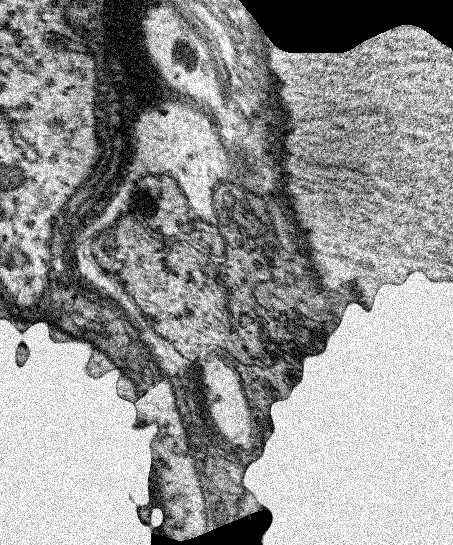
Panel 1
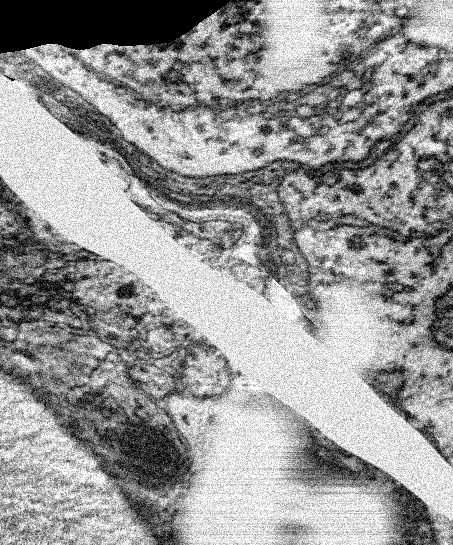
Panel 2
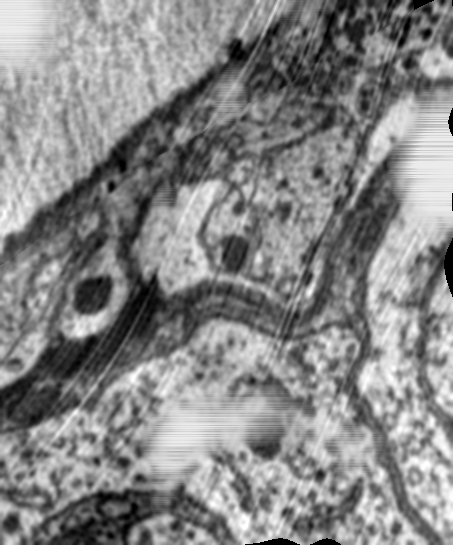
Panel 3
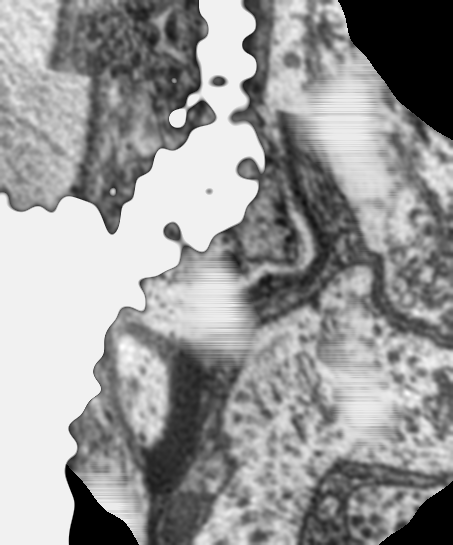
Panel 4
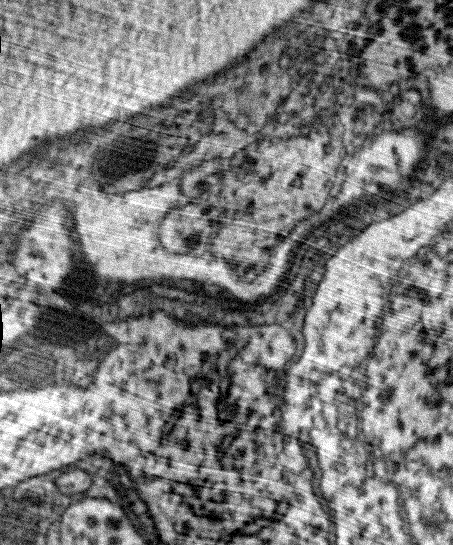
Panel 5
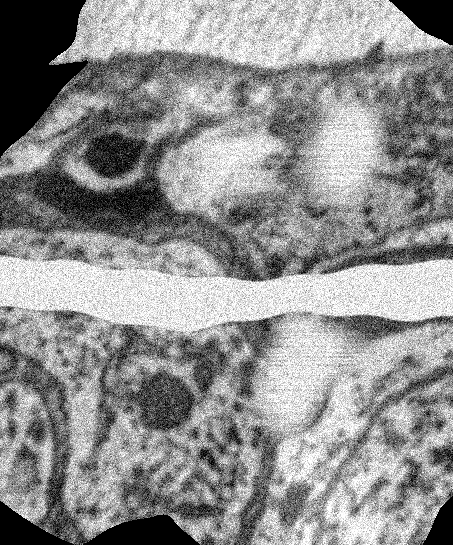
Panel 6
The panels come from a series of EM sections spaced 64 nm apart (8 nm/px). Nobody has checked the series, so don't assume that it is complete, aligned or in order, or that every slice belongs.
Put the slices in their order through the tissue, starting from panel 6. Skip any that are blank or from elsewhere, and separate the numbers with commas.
6, 3, 1, 4, 5, 2

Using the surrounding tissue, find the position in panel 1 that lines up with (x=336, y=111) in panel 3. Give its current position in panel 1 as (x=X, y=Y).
(x=273, y=354)

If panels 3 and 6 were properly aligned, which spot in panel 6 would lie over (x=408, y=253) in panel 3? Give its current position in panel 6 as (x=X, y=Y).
(x=383, y=364)

